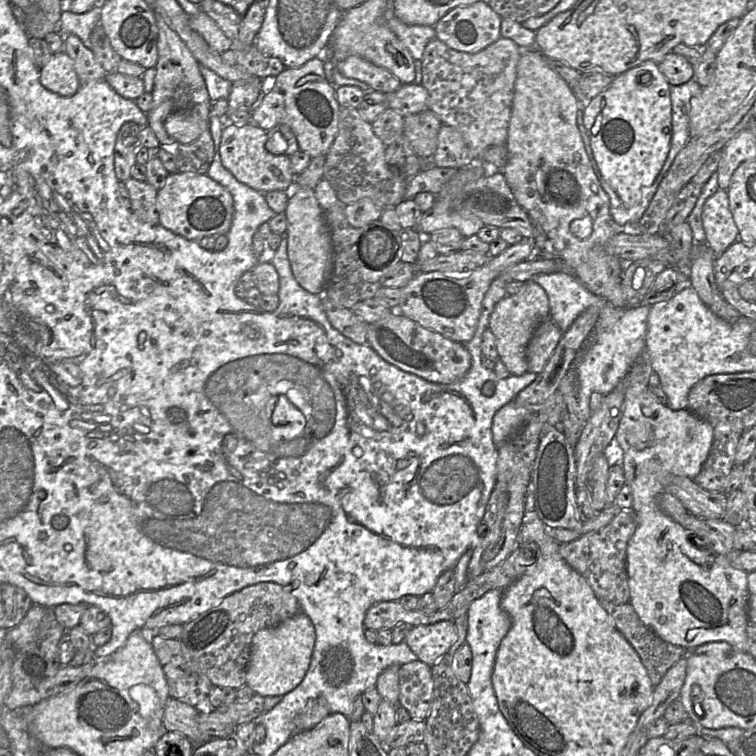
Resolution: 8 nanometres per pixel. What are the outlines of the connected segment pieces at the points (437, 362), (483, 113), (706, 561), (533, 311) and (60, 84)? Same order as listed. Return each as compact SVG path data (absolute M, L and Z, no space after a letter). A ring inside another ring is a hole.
M398 312L368 324L367 344L388 363L433 383L456 382L465 376L471 366L471 355L463 344L424 328Z
M502 36L477 53L457 51L437 37L432 39L424 49L421 59L421 85L428 92L427 108L437 115L443 125L454 127L461 133L467 146L473 152L474 162L481 160L488 147L506 144L517 77L517 65L522 52L523 49L513 40Z
M644 357L636 361L627 372L622 414L609 447L612 455L617 456L617 463L621 464L624 472L625 484L631 490L632 511L637 522L626 550L630 603L641 621L668 643L693 650L708 642L724 641L740 651L748 652L748 573L734 568L728 556L696 545L692 535L663 513L657 504L657 497L666 492L665 486L671 476L695 479L699 474L714 442L713 426L688 409L673 411L656 401L648 389L652 373Z
M532 279L524 282L518 293L506 295L495 305L489 317L489 329L495 336L499 358L511 375L520 376L527 373L527 345L539 324L549 318L550 304L547 294Z
M64 51L54 53L40 68L41 84L62 97L71 97L80 88L80 79L73 60Z

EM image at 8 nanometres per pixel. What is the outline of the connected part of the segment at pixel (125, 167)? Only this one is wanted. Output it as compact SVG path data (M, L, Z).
M134 122L125 123L119 130L114 148L114 171L119 182L131 178L131 172L136 165L136 154L140 144L142 127Z

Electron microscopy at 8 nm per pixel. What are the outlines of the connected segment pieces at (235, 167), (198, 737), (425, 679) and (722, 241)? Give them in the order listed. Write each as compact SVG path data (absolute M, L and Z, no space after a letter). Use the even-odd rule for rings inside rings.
M226 123L220 142L220 160L240 183L266 193L274 190L290 192L295 187L295 176L290 169L291 158L287 155L273 155L266 150L267 131L254 123L237 126Z
M174 698L166 701L163 724L167 731L179 732L186 736L194 745L205 743L204 734L198 727L201 710Z
M419 660L411 661L399 669L399 701L411 719L425 722L433 700L431 667Z
M718 189L703 204L701 223L705 243L715 255L721 255L738 240L738 228L729 209L727 191Z

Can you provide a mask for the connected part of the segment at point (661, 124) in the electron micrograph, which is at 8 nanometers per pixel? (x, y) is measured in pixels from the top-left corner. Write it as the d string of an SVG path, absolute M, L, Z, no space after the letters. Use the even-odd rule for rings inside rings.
M648 60L615 76L610 85L592 98L584 109L583 122L594 159L601 175L626 209L639 203L642 194L653 184L668 156L672 136L670 87L658 64Z

